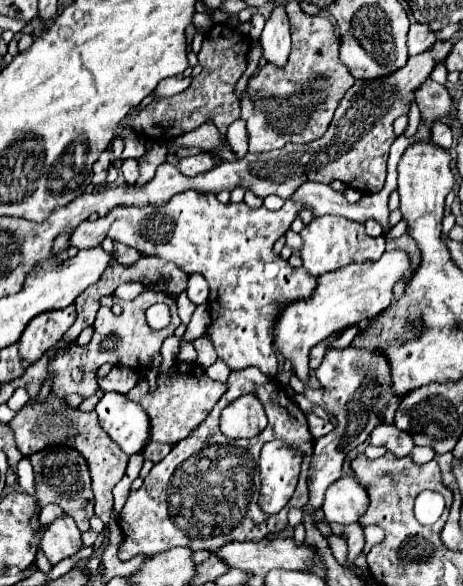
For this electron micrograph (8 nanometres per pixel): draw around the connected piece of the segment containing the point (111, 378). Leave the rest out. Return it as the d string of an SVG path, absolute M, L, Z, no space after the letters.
M113 366L113 370L105 378L97 380L101 390L105 390L105 392L113 390L119 394L127 394L137 382L139 382L139 372L127 370L125 366Z

